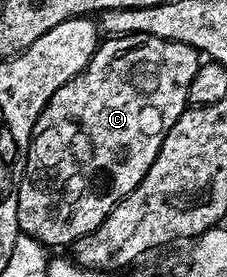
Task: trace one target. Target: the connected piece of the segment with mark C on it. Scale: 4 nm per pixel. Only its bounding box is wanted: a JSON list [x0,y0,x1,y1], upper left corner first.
[17,34,200,246]

